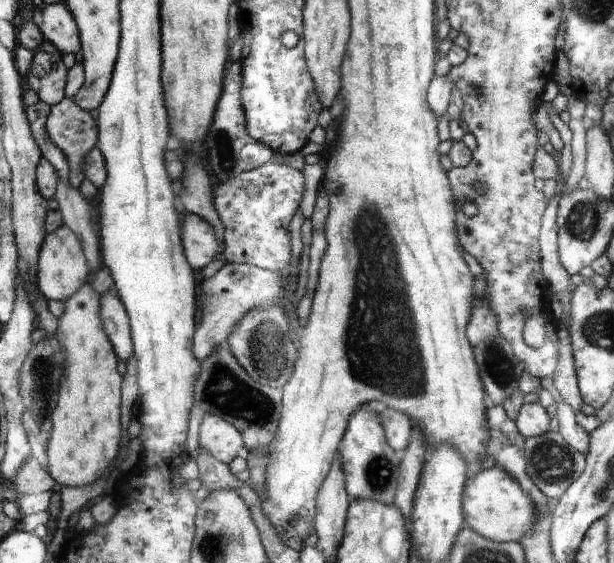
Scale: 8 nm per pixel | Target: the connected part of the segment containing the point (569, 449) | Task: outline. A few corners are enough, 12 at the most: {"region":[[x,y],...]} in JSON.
{"region":[[556,427],[524,440],[527,476],[559,499],[585,458]]}

